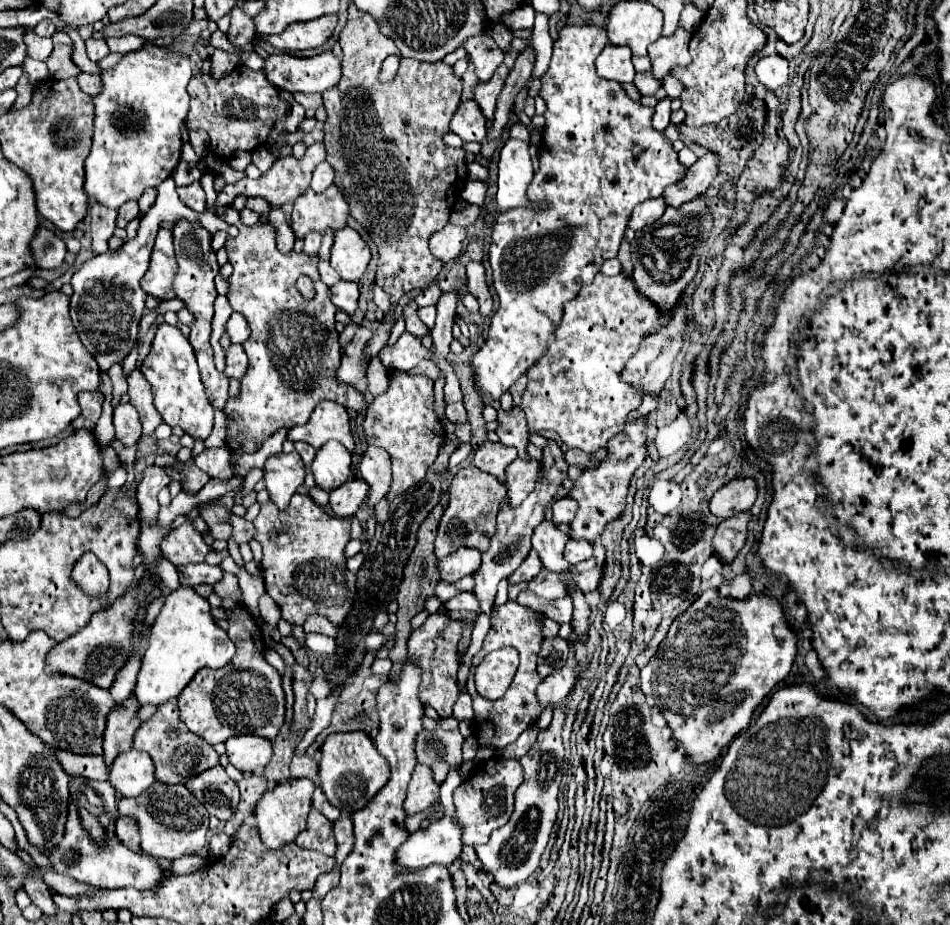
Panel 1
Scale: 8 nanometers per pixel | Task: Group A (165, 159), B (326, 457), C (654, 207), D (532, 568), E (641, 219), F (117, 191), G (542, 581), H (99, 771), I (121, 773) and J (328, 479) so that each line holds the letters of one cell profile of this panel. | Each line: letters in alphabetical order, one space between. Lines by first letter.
A F
B J
C E
D
G
H
I

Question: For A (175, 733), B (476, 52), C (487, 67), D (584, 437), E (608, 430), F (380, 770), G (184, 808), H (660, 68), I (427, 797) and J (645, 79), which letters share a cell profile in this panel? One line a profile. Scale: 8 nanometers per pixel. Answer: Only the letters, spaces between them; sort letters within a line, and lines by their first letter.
A
B C
D E
F
G
H
I
J

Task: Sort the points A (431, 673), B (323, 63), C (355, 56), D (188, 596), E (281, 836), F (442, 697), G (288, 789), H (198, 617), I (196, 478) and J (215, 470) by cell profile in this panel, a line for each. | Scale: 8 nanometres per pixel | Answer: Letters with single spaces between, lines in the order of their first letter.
A F
B
C
D H
E G
I
J

